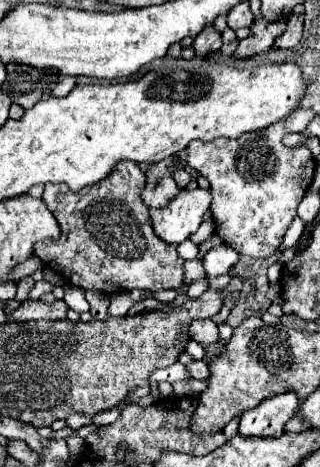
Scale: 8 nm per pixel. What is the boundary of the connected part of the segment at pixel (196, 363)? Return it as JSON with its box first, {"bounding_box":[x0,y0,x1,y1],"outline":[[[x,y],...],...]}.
{"bounding_box":[186,360,210,380],"outline":[[[192,360],[186,368],[188,368],[190,376],[196,380],[208,380],[210,378],[210,368],[204,360]]]}

